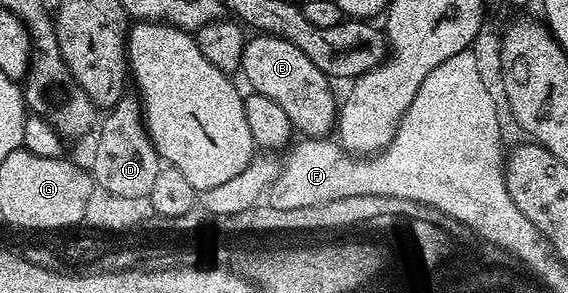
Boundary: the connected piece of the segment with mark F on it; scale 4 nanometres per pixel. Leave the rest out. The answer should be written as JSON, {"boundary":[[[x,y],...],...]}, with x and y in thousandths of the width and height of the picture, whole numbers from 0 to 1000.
{"boundary":[[[820,171],[787,198],[752,266],[731,321],[731,334],[710,389],[688,485],[655,539],[627,539],[602,509],[583,502],[577,468],[539,468],[521,481],[511,502],[511,526],[498,553],[493,594],[468,659],[467,689],[477,710],[514,717],[579,693],[597,676],[618,676],[625,666],[657,666],[673,676],[694,669],[699,683],[729,683],[734,696],[757,696],[769,724],[820,765],[833,792],[847,802],[852,826],[884,846],[900,846],[914,874],[931,891],[935,846],[968,846],[970,836],[940,765],[907,703],[900,662],[889,631],[886,570],[886,454],[873,399],[877,345],[861,317],[854,273],[847,263],[847,232],[840,222],[838,174]]]}

